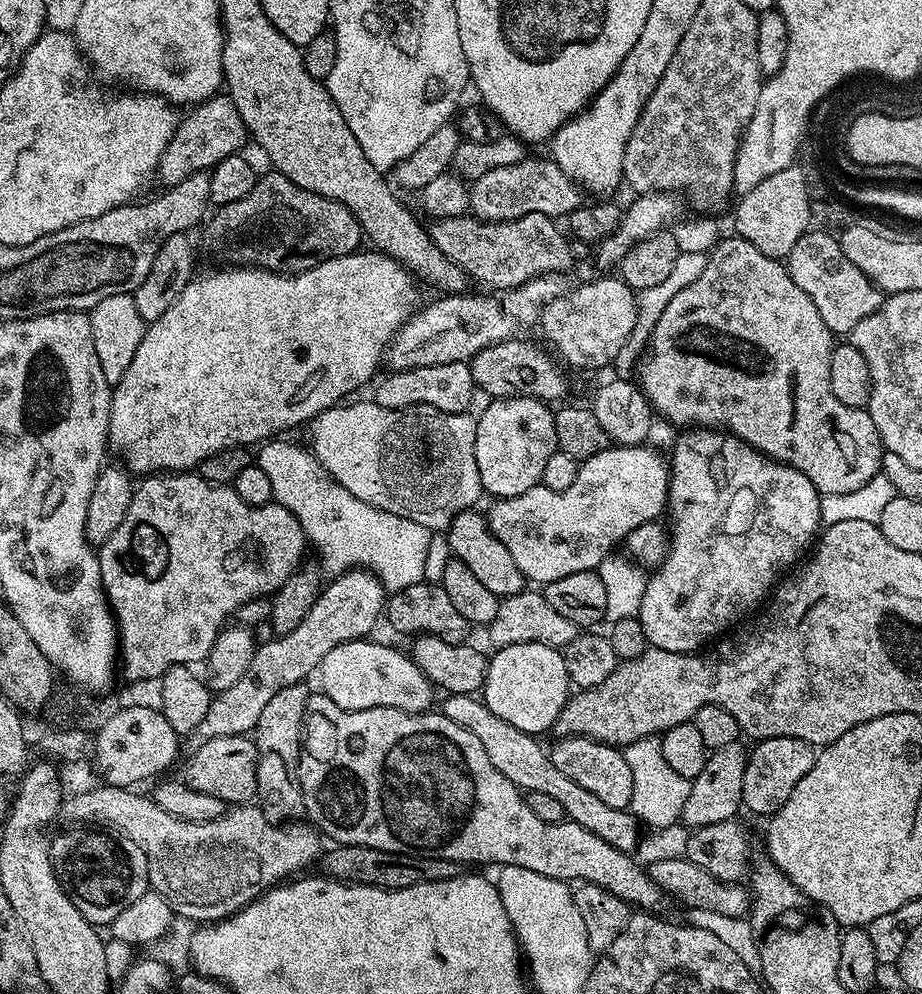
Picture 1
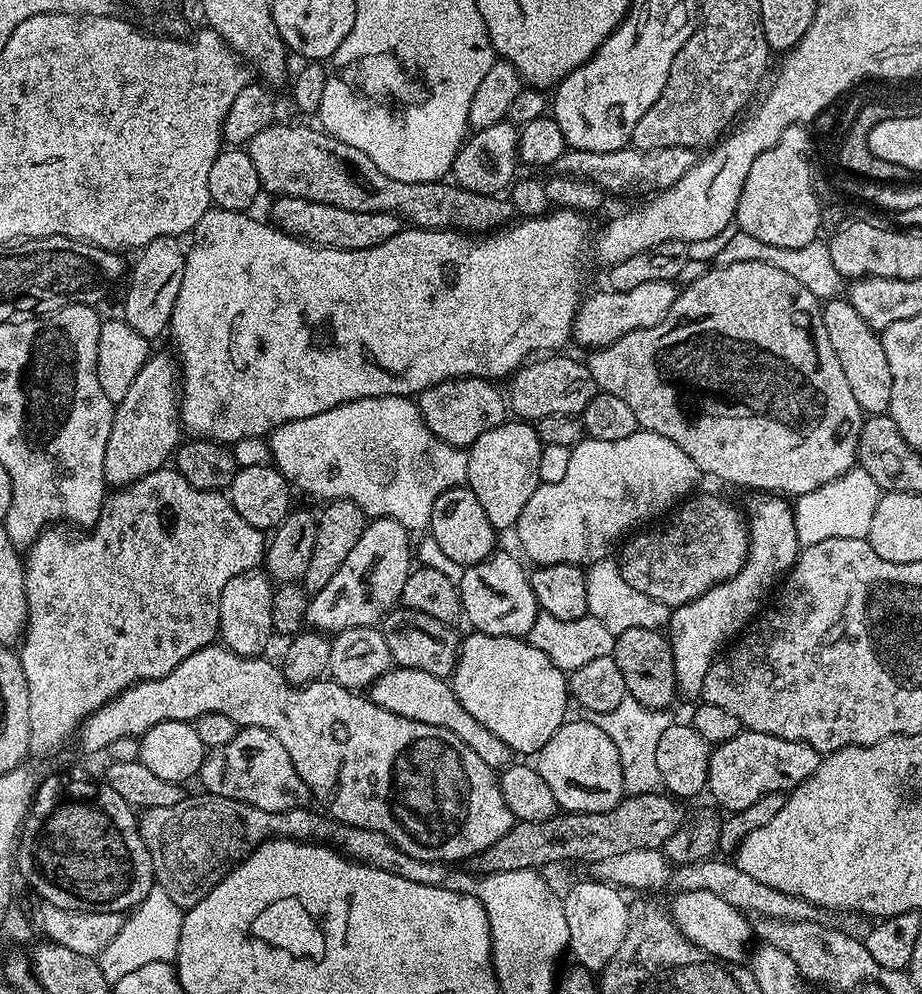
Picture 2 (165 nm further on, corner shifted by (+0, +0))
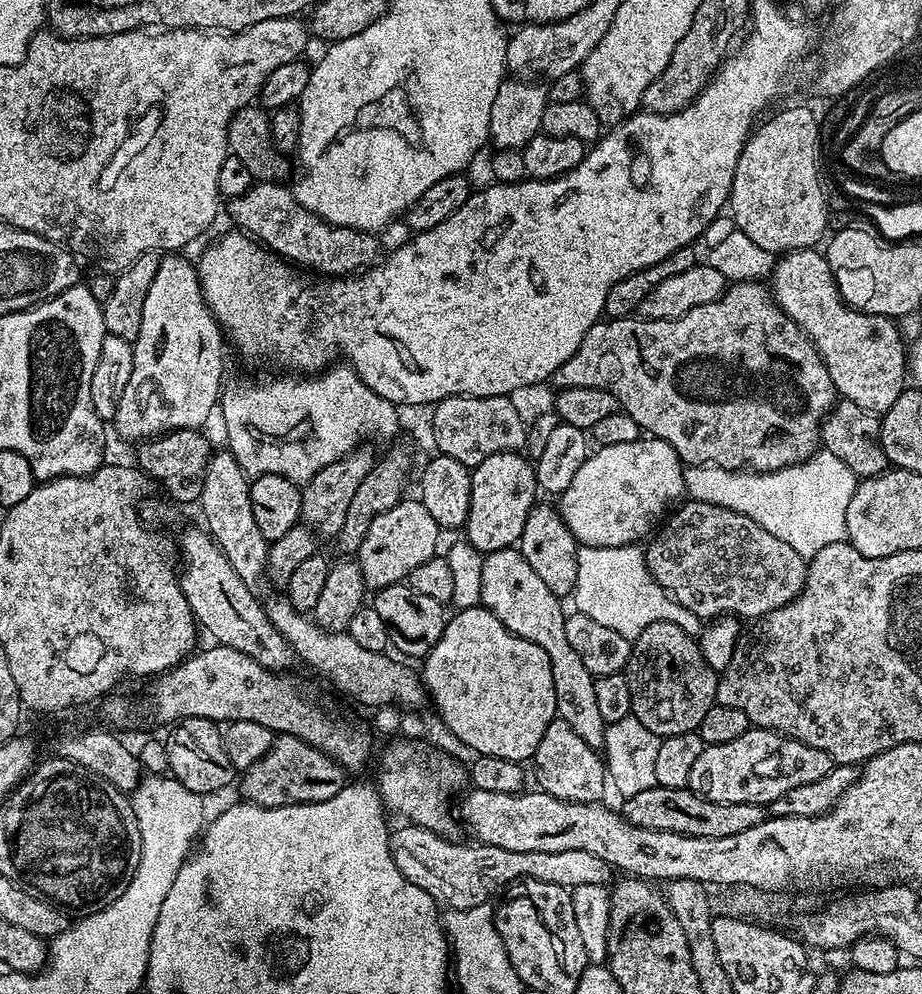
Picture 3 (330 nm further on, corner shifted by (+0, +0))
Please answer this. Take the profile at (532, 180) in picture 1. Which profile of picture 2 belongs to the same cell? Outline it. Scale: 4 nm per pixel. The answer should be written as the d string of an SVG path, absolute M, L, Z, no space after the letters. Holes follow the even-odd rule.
M635 146L610 150L609 152L591 152L590 150L578 150L569 148L558 158L554 165L557 173L566 176L576 176L580 180L589 180L604 189L605 193L632 192L635 188L644 190L659 190L669 188L690 170L698 159L698 152L695 148L674 146L662 150L650 150L644 152Z

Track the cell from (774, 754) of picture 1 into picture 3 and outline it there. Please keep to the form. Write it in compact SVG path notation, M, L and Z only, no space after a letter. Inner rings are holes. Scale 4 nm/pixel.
M752 726L746 734L734 738L734 742L704 747L690 769L688 788L694 794L723 804L750 802L771 806L778 798L782 798L782 794L786 794L786 790L826 778L833 767L830 754L791 740L789 736L781 736L779 732L771 732L768 728Z

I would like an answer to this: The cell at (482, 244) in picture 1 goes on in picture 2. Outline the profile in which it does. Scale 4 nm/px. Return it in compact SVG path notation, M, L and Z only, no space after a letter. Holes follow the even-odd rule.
M271 124L250 138L246 151L258 170L261 189L272 192L273 197L306 198L351 212L393 212L413 228L447 228L465 234L487 234L507 225L514 216L511 199L483 196L455 182L398 182L398 178L382 174L362 150L338 142L316 126Z

